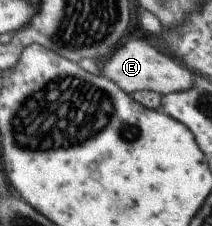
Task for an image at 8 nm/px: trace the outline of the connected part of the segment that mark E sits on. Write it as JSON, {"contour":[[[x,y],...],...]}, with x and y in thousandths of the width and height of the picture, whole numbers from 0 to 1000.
{"contour":[[[618,168],[542,208],[476,292],[476,327],[542,363],[599,416],[637,403],[722,403],[774,420],[788,412],[882,398],[906,367],[910,319],[816,257],[759,239],[750,221],[708,204],[684,177]]]}

